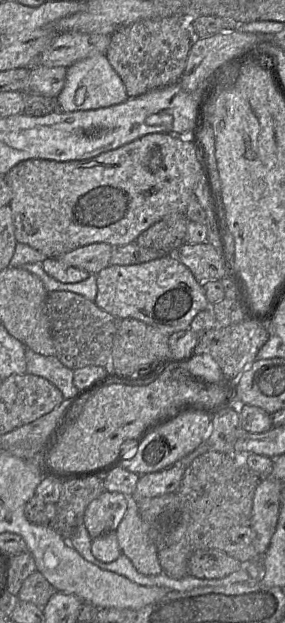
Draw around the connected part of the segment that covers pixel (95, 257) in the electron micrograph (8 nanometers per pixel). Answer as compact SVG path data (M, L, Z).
M92 243L58 256L68 266L96 275L110 265L114 247L107 243Z

